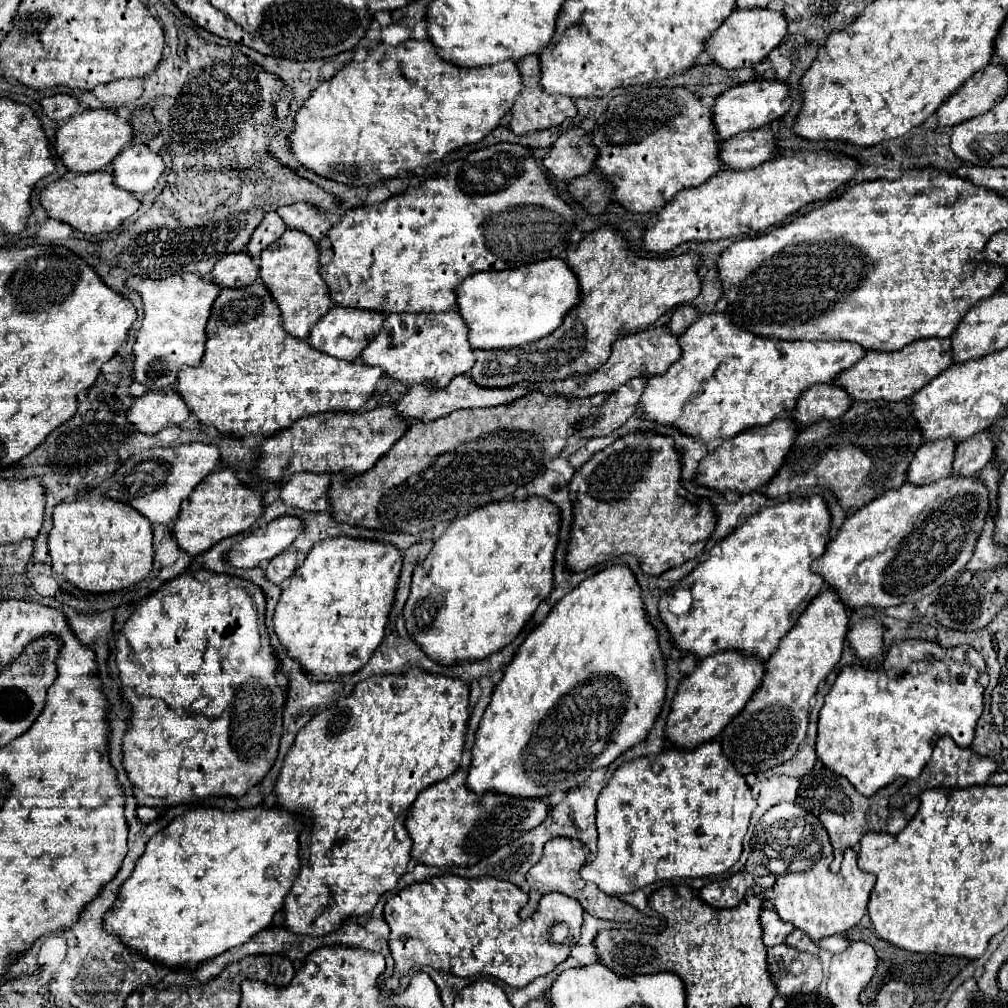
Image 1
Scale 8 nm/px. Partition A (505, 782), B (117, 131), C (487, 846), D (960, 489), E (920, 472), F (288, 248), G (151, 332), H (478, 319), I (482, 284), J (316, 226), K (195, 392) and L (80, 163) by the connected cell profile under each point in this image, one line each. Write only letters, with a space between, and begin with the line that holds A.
A
B L
C
D
E
F
G
H I
J
K

